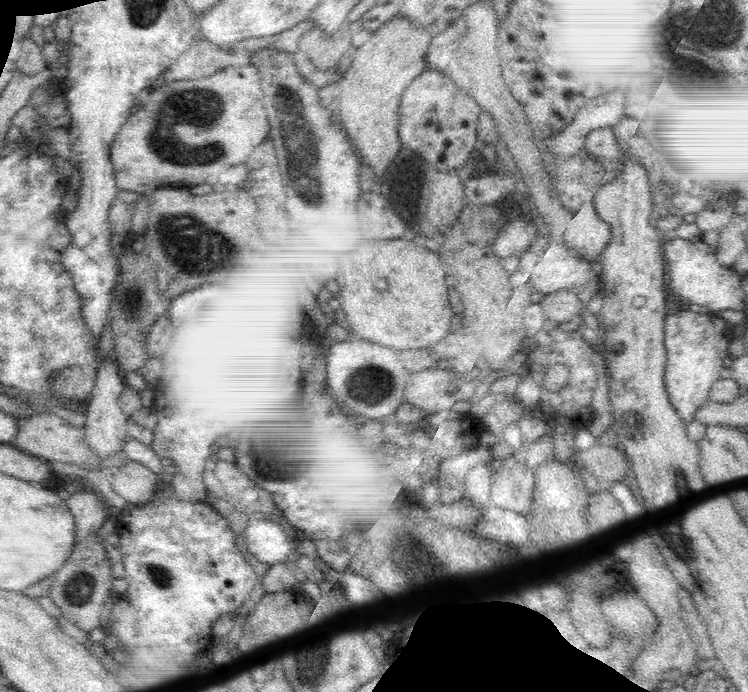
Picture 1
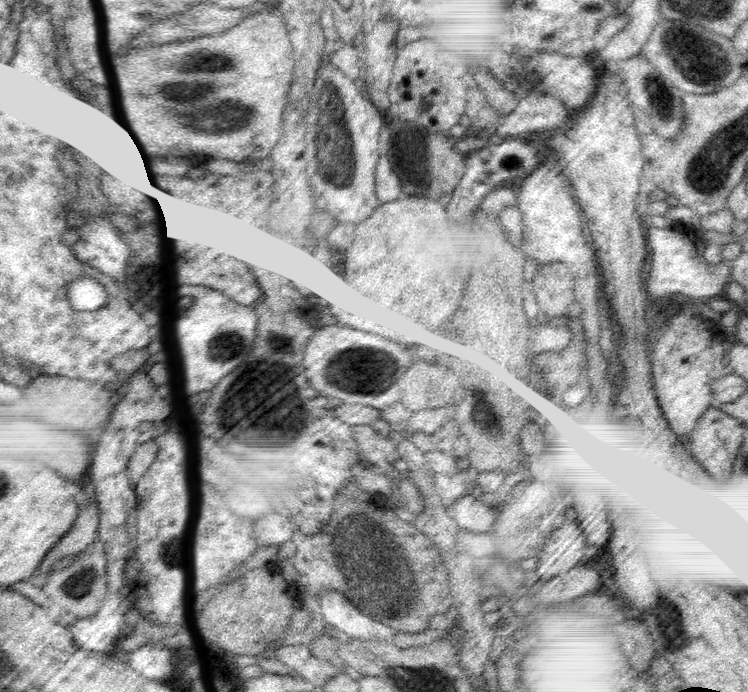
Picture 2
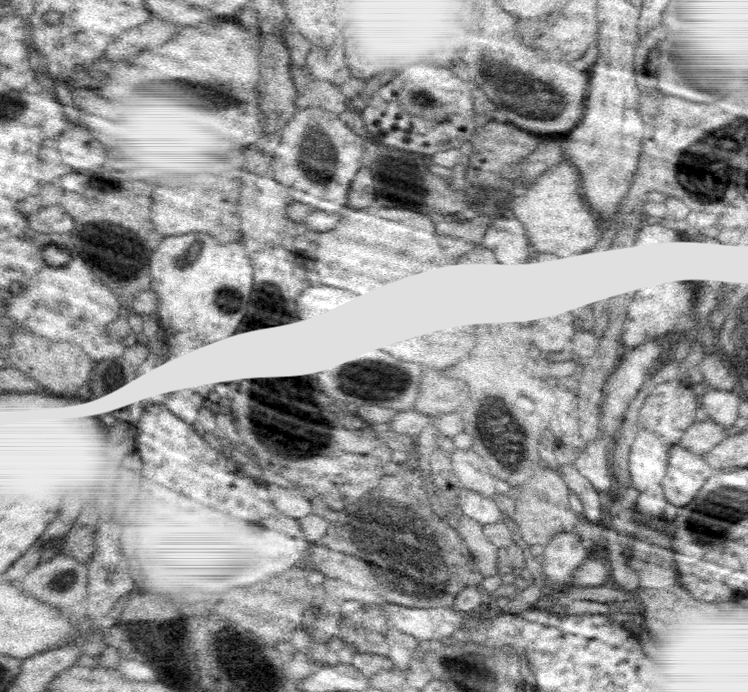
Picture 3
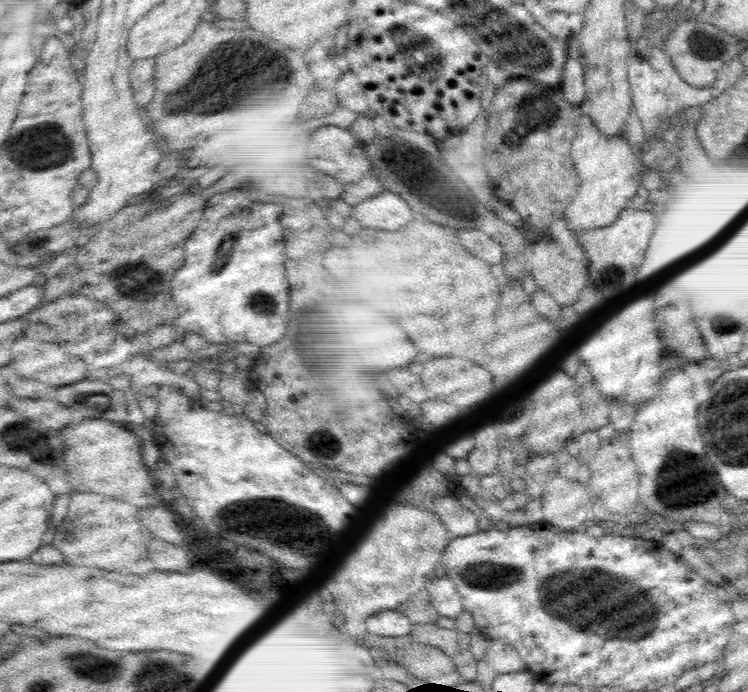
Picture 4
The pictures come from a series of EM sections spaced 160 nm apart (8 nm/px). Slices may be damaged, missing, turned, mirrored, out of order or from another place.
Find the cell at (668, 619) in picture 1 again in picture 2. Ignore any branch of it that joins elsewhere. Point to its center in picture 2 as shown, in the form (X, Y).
(633, 636)

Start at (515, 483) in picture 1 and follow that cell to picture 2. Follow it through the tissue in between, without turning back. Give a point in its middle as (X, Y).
(467, 512)

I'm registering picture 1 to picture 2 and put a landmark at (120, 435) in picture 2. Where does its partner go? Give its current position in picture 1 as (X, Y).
(92, 465)

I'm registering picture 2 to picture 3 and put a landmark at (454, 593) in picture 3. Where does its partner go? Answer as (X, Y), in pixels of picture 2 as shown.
(415, 609)

